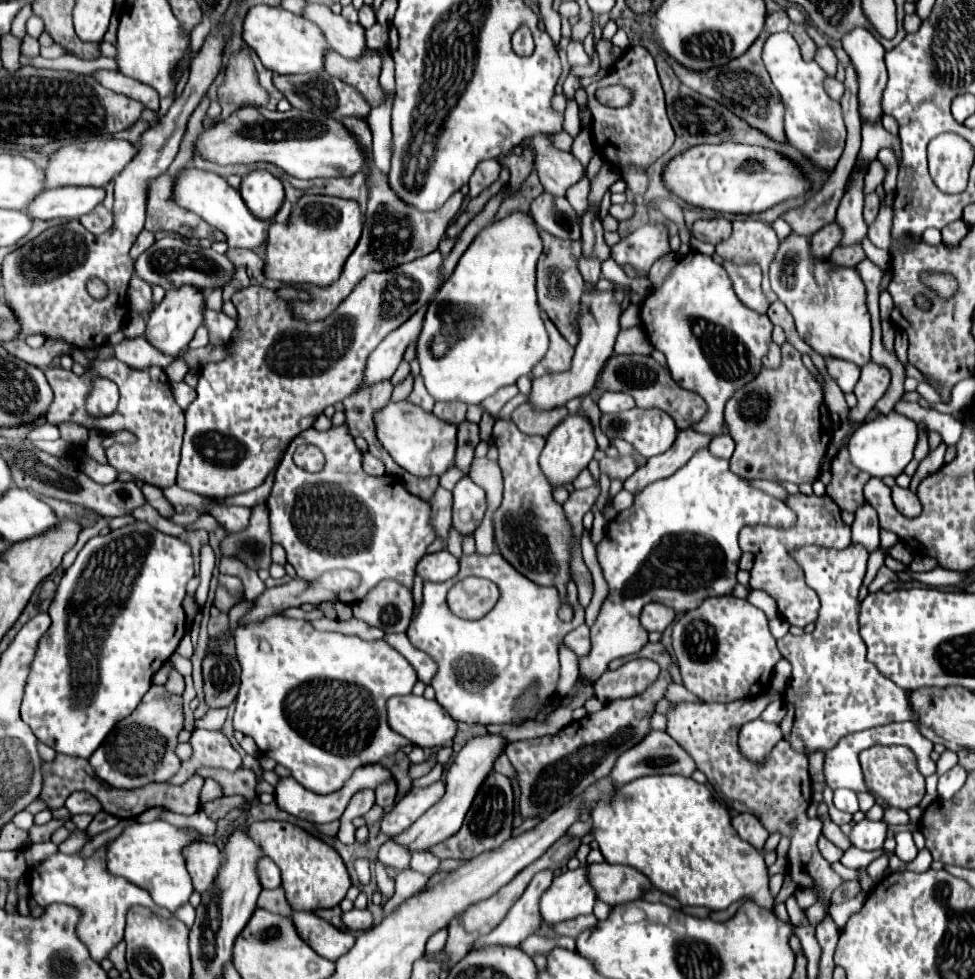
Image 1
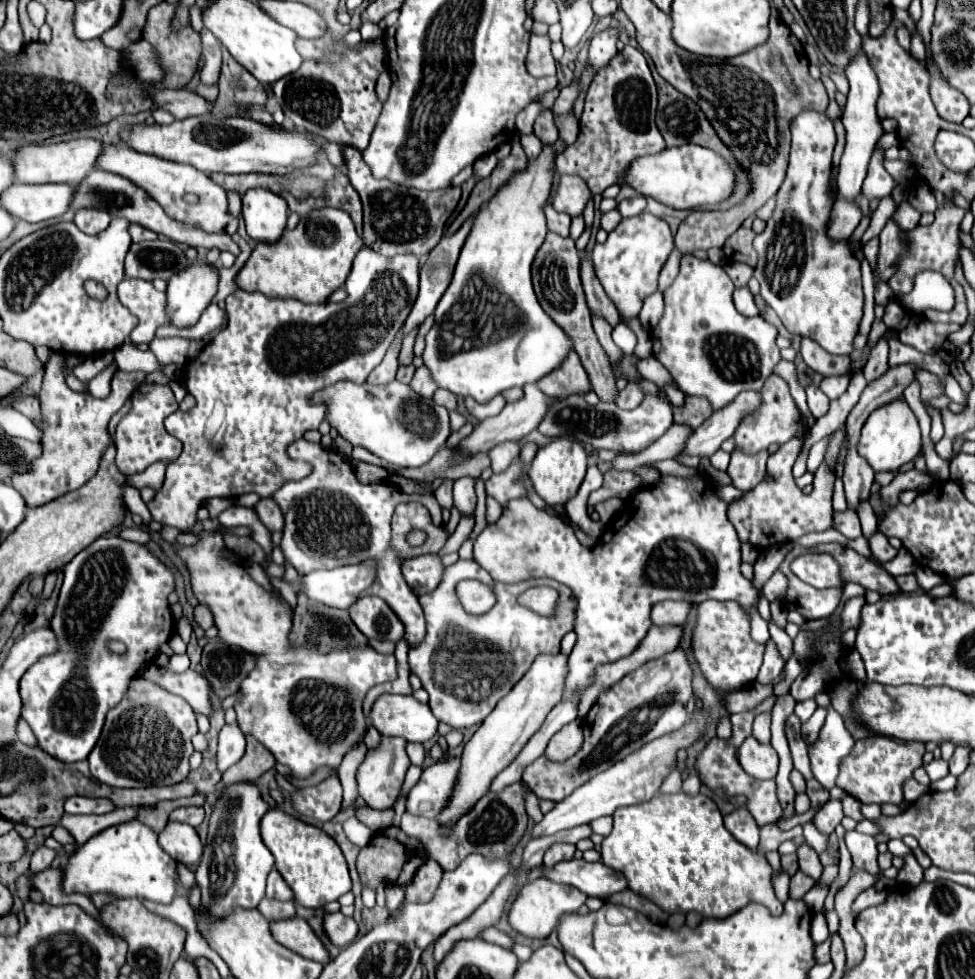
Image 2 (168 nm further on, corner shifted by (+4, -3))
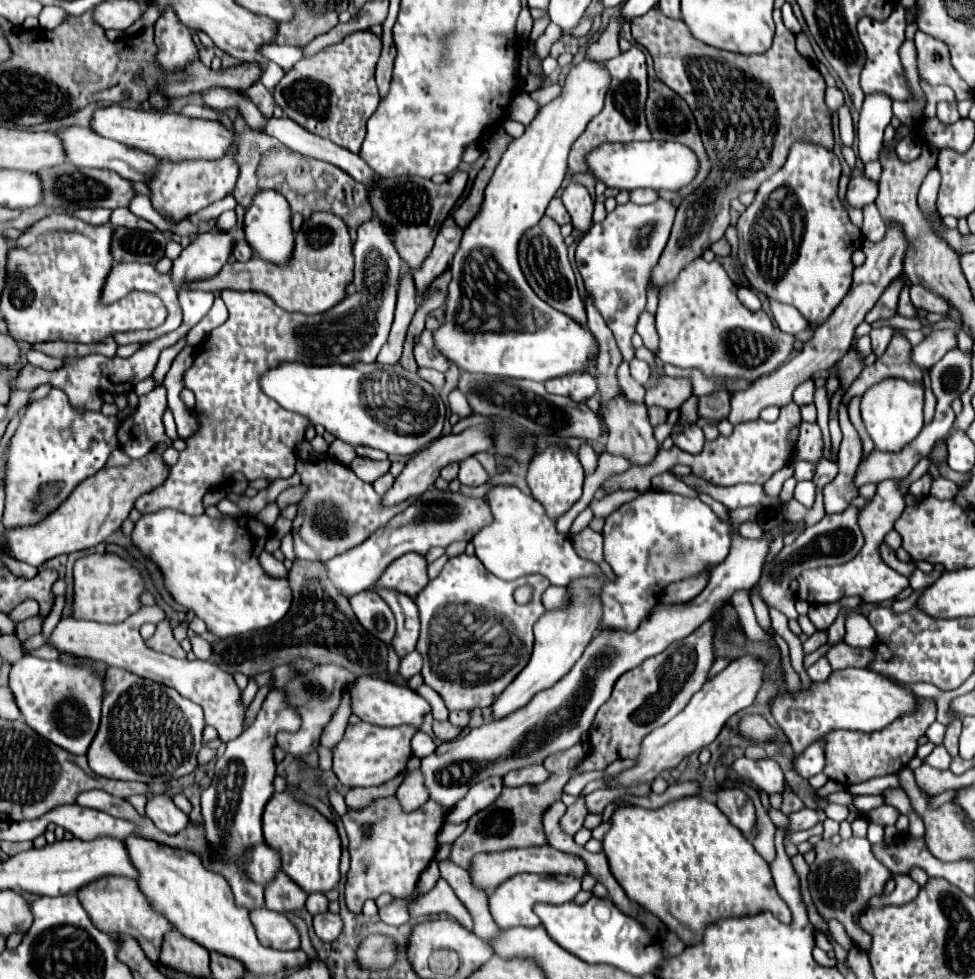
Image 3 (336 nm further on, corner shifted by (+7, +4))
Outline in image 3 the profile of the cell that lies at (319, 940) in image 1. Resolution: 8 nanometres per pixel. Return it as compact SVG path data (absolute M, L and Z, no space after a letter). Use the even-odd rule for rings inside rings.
M257 908L249 916L253 920L257 938L267 948L275 948L275 950L297 950L299 948L299 932L287 920L285 914L279 914L267 908Z

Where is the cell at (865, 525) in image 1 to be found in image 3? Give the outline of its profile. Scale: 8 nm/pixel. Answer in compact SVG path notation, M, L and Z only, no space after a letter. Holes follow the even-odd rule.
M935 330L921 344L913 346L913 360L919 364L919 368L931 368L945 356L947 350L955 346L957 336L953 330Z

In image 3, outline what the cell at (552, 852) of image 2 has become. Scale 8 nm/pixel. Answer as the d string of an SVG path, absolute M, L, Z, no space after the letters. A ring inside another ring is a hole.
M579 796L577 802L571 804L571 806L567 808L565 816L561 818L561 826L563 826L563 830L569 832L569 834L575 834L579 828L583 828L583 820L585 820L587 814L589 814L589 810L587 810L585 798Z

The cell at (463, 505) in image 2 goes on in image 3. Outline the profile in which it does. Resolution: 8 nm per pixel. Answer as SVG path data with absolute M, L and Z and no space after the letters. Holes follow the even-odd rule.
M473 456L469 460L461 462L461 470L459 470L459 480L461 484L469 484L469 486L481 486L485 482L491 480L491 476L487 474L487 470L481 466L479 460L475 460Z

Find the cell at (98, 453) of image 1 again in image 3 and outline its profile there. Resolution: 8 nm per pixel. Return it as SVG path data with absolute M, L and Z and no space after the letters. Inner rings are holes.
M117 448L111 452L105 468L83 480L65 500L65 504L61 504L61 508L57 508L49 518L35 526L5 532L5 546L9 548L7 552L17 560L41 566L43 562L59 554L93 548L107 536L111 536L115 530L119 530L119 526L127 520L135 500L161 486L167 476L169 466L155 450L149 452L149 456L145 456L143 460L129 460L129 456L125 456L125 452Z

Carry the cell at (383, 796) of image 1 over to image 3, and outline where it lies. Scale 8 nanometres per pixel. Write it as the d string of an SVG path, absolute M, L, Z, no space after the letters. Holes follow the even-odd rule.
M367 722L349 724L343 738L333 748L333 772L339 782L355 788L355 786L379 786L399 772L405 770L407 760L411 758L411 738L417 728L409 728L409 724L383 728Z

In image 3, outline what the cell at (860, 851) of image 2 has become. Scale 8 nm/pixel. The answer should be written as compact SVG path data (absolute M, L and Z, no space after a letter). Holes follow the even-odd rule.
M851 836L849 840L843 840L839 844L831 844L821 838L815 844L815 852L817 852L817 858L809 866L811 870L809 870L807 882L809 882L809 892L817 912L823 916L825 922L839 920L845 926L849 938L855 942L855 946L867 952L871 944L871 936L855 922L855 916L865 910L867 902L873 896L883 894L883 886L891 878L889 868L885 868L873 856L871 844L867 838Z

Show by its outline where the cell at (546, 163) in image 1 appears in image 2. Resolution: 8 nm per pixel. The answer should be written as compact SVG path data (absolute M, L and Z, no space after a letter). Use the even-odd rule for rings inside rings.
M560 175L556 191L552 195L552 207L568 215L582 215L586 201L590 199L588 185L578 175Z

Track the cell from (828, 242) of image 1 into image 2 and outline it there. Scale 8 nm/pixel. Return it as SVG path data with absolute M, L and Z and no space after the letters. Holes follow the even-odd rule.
M838 199L832 207L830 213L830 221L828 221L828 237L832 237L834 241L846 241L854 229L858 227L862 215L856 203L848 203L844 199Z

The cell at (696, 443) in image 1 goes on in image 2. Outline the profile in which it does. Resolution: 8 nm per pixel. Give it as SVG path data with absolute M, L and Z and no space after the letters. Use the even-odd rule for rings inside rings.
M742 391L732 403L728 403L724 409L714 411L710 419L706 419L698 429L692 431L680 455L696 455L696 457L714 455L720 449L720 445L734 435L740 419L750 411L754 411L758 405L760 405L758 391Z

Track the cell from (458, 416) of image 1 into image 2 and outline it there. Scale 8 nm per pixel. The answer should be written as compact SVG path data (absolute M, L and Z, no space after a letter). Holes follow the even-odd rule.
M438 389L438 391L434 393L434 403L436 403L436 405L442 405L442 407L446 407L448 411L454 411L454 409L458 407L456 395L452 395L450 391L444 391L444 389Z

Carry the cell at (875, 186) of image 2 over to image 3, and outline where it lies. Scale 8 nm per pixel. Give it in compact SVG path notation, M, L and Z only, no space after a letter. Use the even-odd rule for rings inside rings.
M875 92L873 96L865 96L861 114L859 114L859 130L857 130L857 148L859 158L863 162L871 162L879 158L883 144L883 130L889 124L893 100L883 92Z

